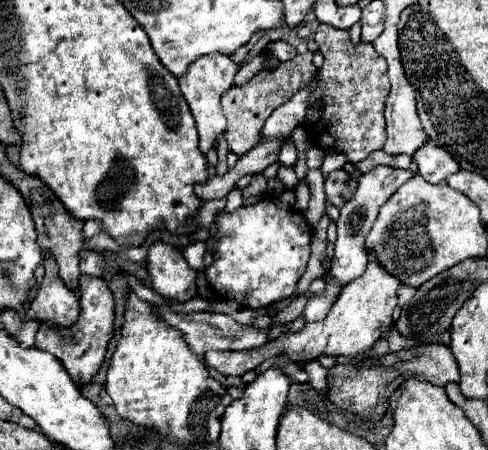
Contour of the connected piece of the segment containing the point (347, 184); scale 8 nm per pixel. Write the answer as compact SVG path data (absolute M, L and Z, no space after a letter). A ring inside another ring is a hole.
M334 170L330 172L330 176L324 180L324 190L326 190L326 198L336 206L342 208L348 198L352 198L356 194L356 180L346 174L344 170Z

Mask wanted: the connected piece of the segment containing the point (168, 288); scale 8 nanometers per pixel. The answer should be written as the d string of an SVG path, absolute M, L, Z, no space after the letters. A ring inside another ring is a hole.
M150 246L146 268L152 288L168 298L186 302L196 296L196 272L174 246Z

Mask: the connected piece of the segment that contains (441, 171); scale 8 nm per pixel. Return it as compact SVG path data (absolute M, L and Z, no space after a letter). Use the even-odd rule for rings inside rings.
M434 142L420 146L416 150L414 158L416 158L418 172L422 174L422 178L432 184L446 180L450 174L460 170L456 160L448 152L444 152L442 148L438 148Z

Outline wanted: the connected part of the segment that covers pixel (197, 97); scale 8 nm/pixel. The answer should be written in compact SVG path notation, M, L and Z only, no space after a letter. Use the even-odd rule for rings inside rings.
M212 54L212 56L202 56L198 58L194 64L190 64L190 68L178 78L180 90L192 110L192 116L196 120L196 128L200 134L200 152L208 154L208 150L214 148L216 138L226 130L226 118L222 114L222 106L220 106L220 96L224 90L228 90L232 86L234 74L238 72L238 64L234 64L230 60L230 56L222 56L222 54Z

